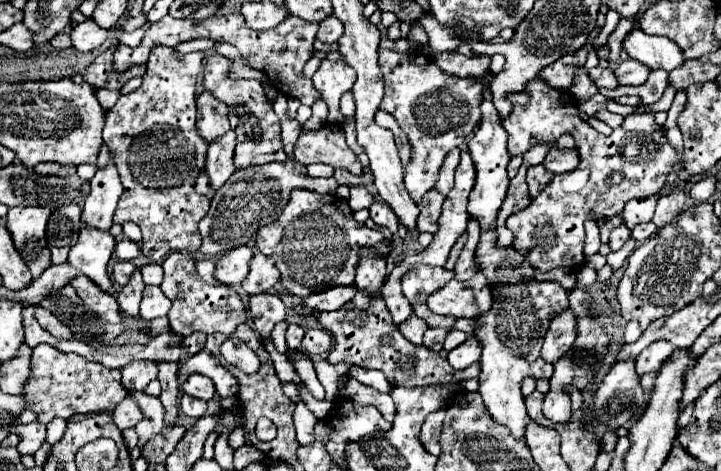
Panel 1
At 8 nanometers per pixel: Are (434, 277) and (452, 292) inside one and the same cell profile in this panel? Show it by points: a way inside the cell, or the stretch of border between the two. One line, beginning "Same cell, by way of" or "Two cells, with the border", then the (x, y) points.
Two cells, with the border (455, 279), (450, 280), (442, 289), (436, 290), (427, 299), (427, 303), (432, 312), (444, 316), (455, 316), (457, 319)

